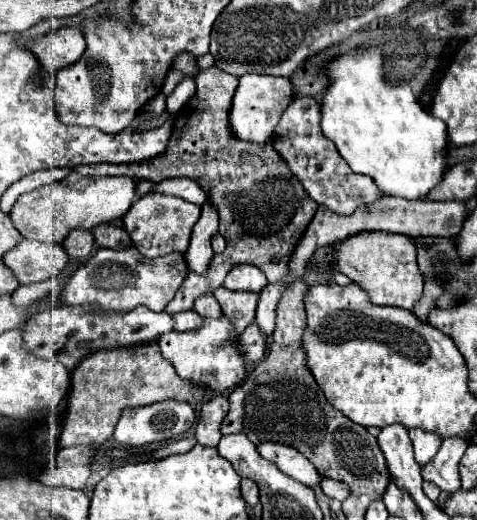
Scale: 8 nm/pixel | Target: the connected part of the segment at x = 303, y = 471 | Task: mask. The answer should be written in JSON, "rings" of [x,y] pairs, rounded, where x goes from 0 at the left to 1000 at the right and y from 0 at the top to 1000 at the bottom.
{"rings":[[[551,852],[551,856],[539,856],[539,867],[560,887],[577,890],[610,921],[648,937],[665,937],[673,929],[673,913],[665,910],[665,902],[656,902],[656,890],[631,879],[623,863],[589,856],[589,852]]]}

